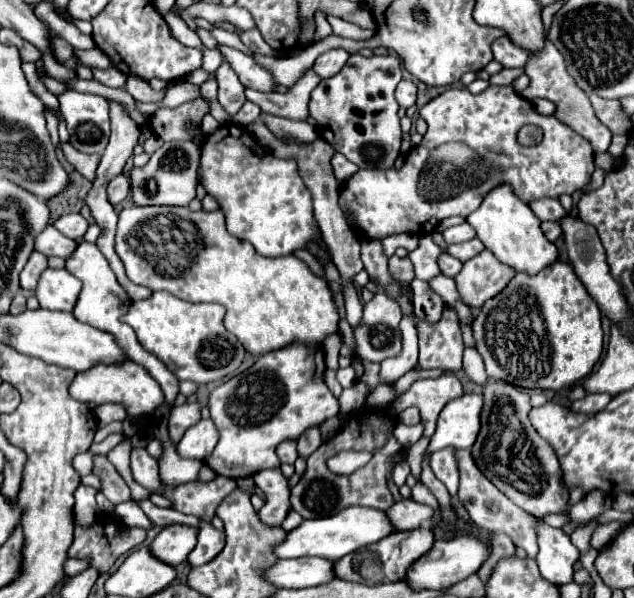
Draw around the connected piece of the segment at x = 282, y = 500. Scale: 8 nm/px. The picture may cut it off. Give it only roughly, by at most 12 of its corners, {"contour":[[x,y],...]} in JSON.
{"contour":[[279,468],[253,480],[267,494],[259,520],[281,526],[291,508],[287,478]]}

